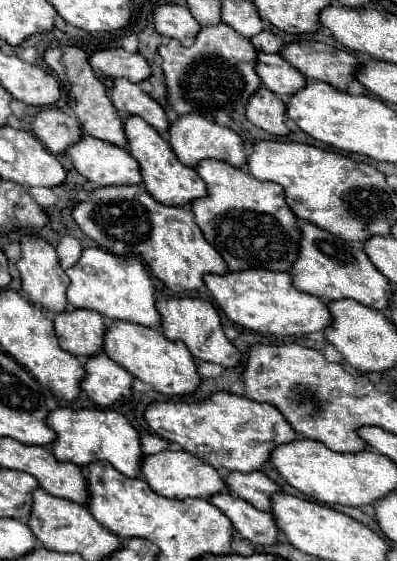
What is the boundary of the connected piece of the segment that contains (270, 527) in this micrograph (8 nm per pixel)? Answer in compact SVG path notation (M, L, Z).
M229 493L211 495L209 501L219 507L229 517L233 527L251 543L273 545L277 541L279 529L269 511L259 511L251 503L231 497Z

